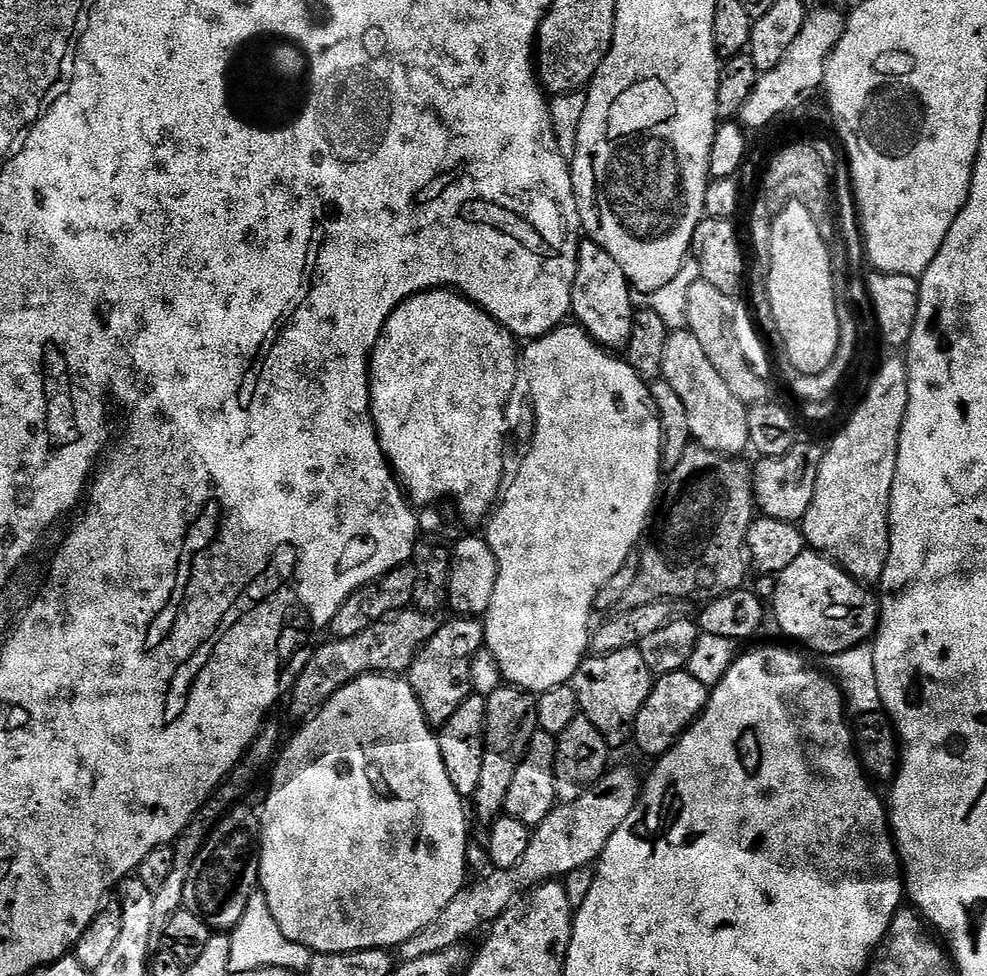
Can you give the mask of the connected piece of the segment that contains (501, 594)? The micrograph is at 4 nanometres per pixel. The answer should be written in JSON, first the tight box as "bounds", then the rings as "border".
{"bounds":[484,322,665,694],"border":[[[565,322],[553,332],[545,336],[533,339],[532,344],[526,348],[526,364],[532,367],[532,380],[536,383],[536,438],[534,446],[528,452],[520,473],[512,485],[507,485],[503,493],[503,500],[498,509],[491,515],[490,530],[494,536],[490,538],[494,550],[498,555],[498,577],[496,580],[496,593],[492,599],[492,606],[486,613],[484,635],[487,647],[492,647],[498,663],[504,667],[504,676],[509,685],[519,686],[524,690],[533,688],[536,694],[549,692],[551,688],[557,688],[560,684],[569,683],[576,671],[581,671],[586,657],[590,652],[590,645],[594,635],[594,623],[592,624],[592,611],[596,608],[596,599],[600,591],[607,586],[608,580],[612,580],[624,568],[624,563],[632,556],[632,547],[640,540],[640,535],[648,528],[648,519],[657,511],[656,495],[661,495],[660,468],[665,463],[664,444],[665,431],[660,412],[656,408],[655,398],[649,381],[644,381],[630,365],[616,356],[611,356],[604,348],[599,348],[588,337],[584,328],[579,328],[573,322]]]}

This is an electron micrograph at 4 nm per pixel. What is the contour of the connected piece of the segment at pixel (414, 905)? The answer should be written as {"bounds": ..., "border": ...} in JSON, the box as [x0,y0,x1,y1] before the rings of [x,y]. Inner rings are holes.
{"bounds":[262,674,469,952],"border":[[[365,674],[365,675],[362,675],[362,676],[359,676],[359,678],[357,678],[357,679],[356,679],[356,680],[351,680],[351,681],[350,681],[350,683],[349,683],[349,684],[348,684],[348,685],[346,685],[346,686],[345,686],[345,687],[344,687],[344,688],[343,688],[343,689],[342,689],[342,690],[338,690],[338,694],[334,694],[334,695],[333,695],[333,696],[332,696],[332,697],[330,697],[330,699],[328,699],[328,700],[327,700],[327,702],[326,702],[326,703],[325,703],[325,704],[323,704],[323,706],[321,706],[321,707],[320,707],[320,709],[319,709],[319,710],[318,710],[318,711],[317,711],[317,712],[316,712],[316,713],[315,713],[315,715],[313,715],[313,716],[312,716],[312,717],[311,717],[311,718],[308,718],[308,719],[305,719],[305,720],[304,720],[304,721],[303,721],[303,723],[301,723],[301,724],[304,724],[304,725],[302,725],[302,726],[301,726],[301,728],[300,728],[300,729],[298,729],[298,730],[297,730],[297,732],[296,732],[296,733],[294,733],[294,734],[293,734],[293,736],[292,736],[292,741],[290,741],[290,742],[289,742],[289,744],[288,744],[288,741],[287,741],[287,743],[285,743],[285,744],[284,744],[284,745],[283,745],[283,748],[282,748],[282,751],[281,751],[281,752],[280,752],[280,753],[279,753],[279,756],[278,756],[278,763],[277,763],[277,764],[276,764],[276,765],[275,765],[275,768],[274,768],[274,776],[275,776],[275,772],[276,772],[276,785],[274,785],[274,786],[273,786],[273,788],[272,788],[272,793],[270,793],[270,794],[269,794],[269,796],[268,796],[268,813],[267,813],[267,812],[266,812],[266,811],[265,811],[265,812],[264,812],[264,813],[263,813],[263,816],[262,816],[262,872],[263,872],[263,875],[264,875],[264,876],[265,876],[265,877],[267,877],[267,879],[268,879],[268,876],[269,876],[269,878],[270,878],[270,879],[272,879],[272,884],[273,884],[273,886],[274,886],[274,887],[276,887],[276,894],[275,894],[275,892],[274,892],[274,896],[275,896],[275,899],[276,899],[276,900],[277,900],[277,901],[278,901],[278,904],[279,904],[279,900],[278,900],[278,899],[280,899],[280,904],[281,904],[281,906],[282,906],[282,907],[284,907],[284,912],[285,912],[285,914],[286,914],[286,915],[288,915],[288,916],[289,916],[289,918],[290,918],[290,919],[292,919],[292,920],[293,920],[293,922],[294,922],[294,923],[296,923],[296,924],[297,924],[297,926],[298,926],[298,927],[300,927],[300,928],[301,928],[301,930],[302,930],[302,931],[304,931],[304,932],[305,932],[305,934],[306,934],[306,935],[308,935],[308,936],[309,936],[309,938],[308,938],[308,937],[307,937],[307,939],[308,939],[308,940],[309,940],[309,941],[311,941],[311,943],[312,943],[312,944],[313,944],[313,945],[316,945],[316,944],[325,944],[325,946],[326,946],[326,947],[325,947],[325,949],[328,949],[328,950],[337,950],[337,951],[339,951],[339,952],[353,952],[353,951],[354,951],[354,950],[356,950],[356,949],[358,949],[358,948],[387,948],[387,949],[389,949],[389,950],[392,950],[392,949],[395,949],[395,947],[394,947],[394,946],[395,946],[395,944],[397,944],[397,946],[403,946],[403,945],[405,945],[405,944],[407,944],[407,943],[408,943],[408,940],[409,940],[409,939],[410,939],[410,938],[414,938],[414,934],[418,934],[418,930],[426,930],[426,926],[430,926],[430,922],[434,922],[434,918],[438,918],[438,914],[442,914],[442,910],[446,910],[446,906],[447,906],[447,905],[448,905],[448,904],[449,904],[449,903],[450,903],[450,901],[451,901],[451,900],[452,900],[452,899],[454,899],[454,898],[455,898],[455,896],[457,896],[457,895],[458,895],[458,893],[459,893],[459,892],[461,892],[461,890],[463,890],[463,888],[464,888],[464,887],[466,887],[466,881],[467,881],[467,880],[468,880],[468,879],[469,879],[469,877],[468,877],[468,878],[467,878],[467,876],[468,876],[468,812],[467,812],[467,810],[466,810],[466,809],[464,809],[464,804],[466,804],[466,800],[465,800],[465,797],[463,797],[463,796],[462,796],[462,794],[461,794],[461,793],[460,793],[460,791],[459,791],[459,790],[458,790],[458,789],[457,789],[457,788],[456,788],[456,786],[455,786],[455,784],[454,784],[454,782],[452,782],[452,781],[451,781],[451,778],[450,778],[450,777],[449,777],[449,776],[448,776],[448,772],[447,772],[447,770],[446,770],[446,768],[445,768],[445,766],[444,766],[444,760],[443,760],[443,752],[442,752],[442,750],[441,750],[441,749],[440,749],[440,743],[441,743],[441,741],[440,741],[440,740],[439,740],[439,739],[435,739],[435,740],[434,740],[434,739],[432,739],[432,738],[431,738],[431,736],[432,736],[432,732],[431,732],[431,730],[430,730],[430,729],[428,729],[428,727],[430,727],[430,721],[429,721],[429,719],[428,719],[428,717],[427,717],[427,715],[426,715],[426,711],[425,711],[425,709],[424,709],[424,707],[423,707],[423,705],[422,705],[422,700],[421,700],[421,697],[420,697],[420,696],[419,696],[419,695],[418,695],[418,692],[417,692],[417,689],[416,689],[416,688],[415,688],[415,687],[414,687],[414,684],[413,684],[413,681],[412,681],[412,680],[411,680],[411,679],[408,679],[408,680],[409,680],[409,681],[408,681],[408,680],[403,680],[403,678],[402,678],[402,677],[400,677],[400,676],[403,676],[403,675],[400,675],[400,674]]]}

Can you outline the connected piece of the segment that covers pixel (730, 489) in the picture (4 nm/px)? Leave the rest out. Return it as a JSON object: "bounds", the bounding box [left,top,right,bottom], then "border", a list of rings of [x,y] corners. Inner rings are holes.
{"bounds":[629,447,758,601],"border":[[[689,447],[683,458],[671,469],[672,485],[666,488],[668,509],[659,513],[660,525],[656,528],[657,547],[650,556],[650,564],[645,566],[644,572],[637,574],[636,581],[629,586],[629,601],[685,598],[695,592],[726,593],[733,588],[743,587],[749,579],[748,531],[758,516],[754,472],[750,464],[740,460],[744,458],[712,448]]]}

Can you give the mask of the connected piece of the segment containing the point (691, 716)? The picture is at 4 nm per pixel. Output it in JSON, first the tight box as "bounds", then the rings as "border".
{"bounds":[636,670,710,758],"border":[[[691,670],[665,672],[652,685],[650,698],[636,715],[636,740],[644,752],[649,752],[652,758],[659,758],[668,749],[676,745],[677,740],[692,727],[700,718],[700,713],[708,705],[710,695],[709,685],[694,675]]]}

